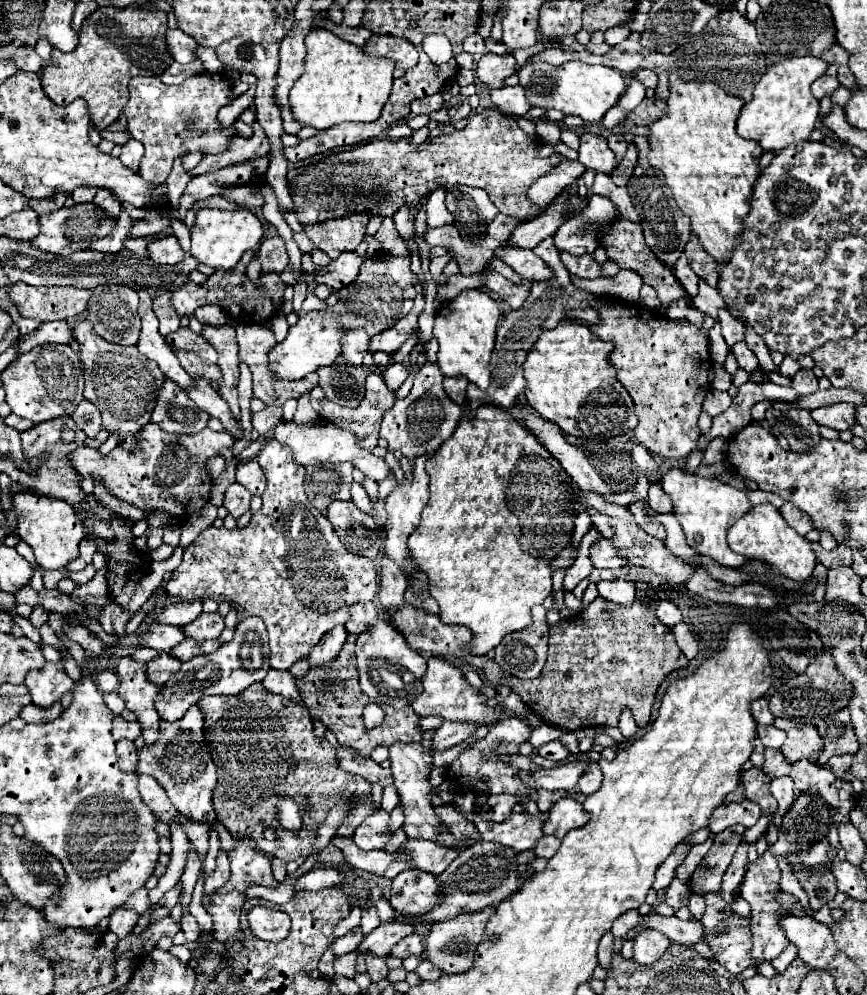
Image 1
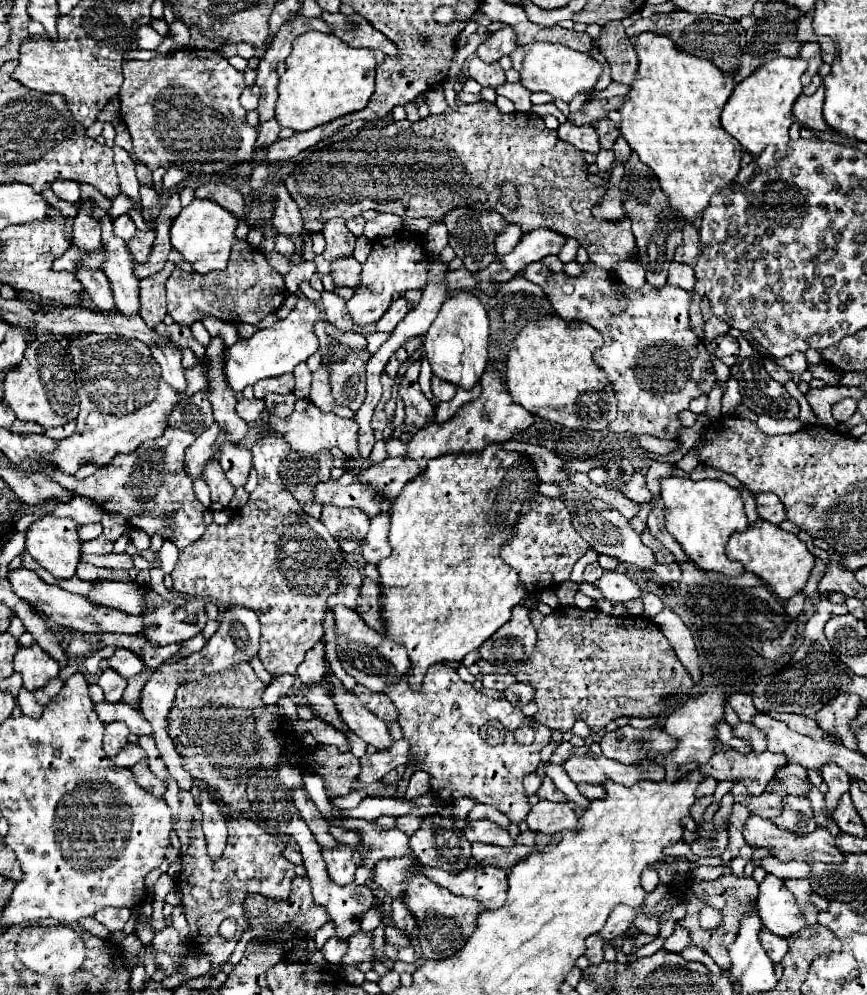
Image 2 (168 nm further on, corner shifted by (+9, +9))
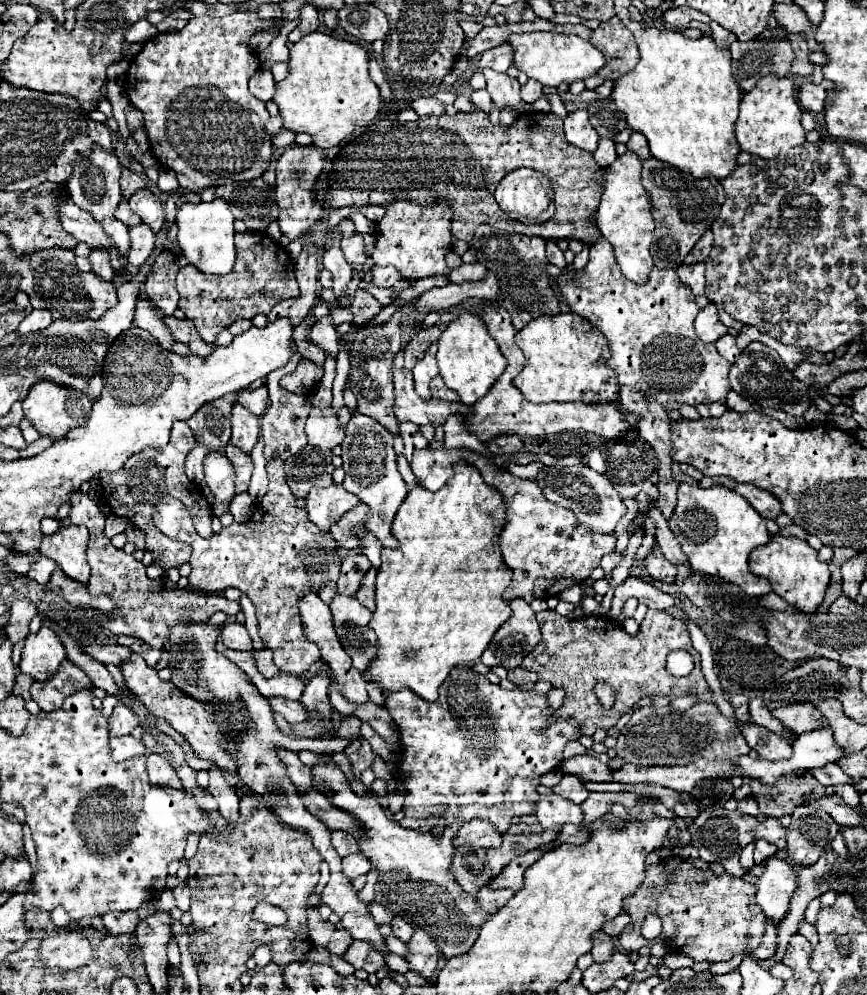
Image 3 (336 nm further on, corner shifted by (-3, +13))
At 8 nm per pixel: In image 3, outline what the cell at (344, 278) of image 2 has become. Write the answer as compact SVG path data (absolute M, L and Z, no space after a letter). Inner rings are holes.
M375 265L369 273L373 275L373 283L377 287L393 287L393 283L401 279L401 275L399 275L399 271L395 271L395 267L379 267L379 265Z

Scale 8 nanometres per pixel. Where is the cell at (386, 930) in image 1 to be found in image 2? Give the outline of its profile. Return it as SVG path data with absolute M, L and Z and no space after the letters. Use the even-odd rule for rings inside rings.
M355 933L347 939L347 953L343 955L341 959L341 965L359 965L363 961L373 961L375 955L373 955L373 937L371 933Z

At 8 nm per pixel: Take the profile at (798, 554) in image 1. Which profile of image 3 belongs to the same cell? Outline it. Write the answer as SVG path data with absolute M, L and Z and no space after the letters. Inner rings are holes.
M779 533L771 535L771 539L765 545L751 551L749 569L759 577L769 579L773 591L779 597L783 597L787 603L795 605L805 613L811 613L819 607L819 603L825 597L825 589L829 585L829 567L827 563L817 559L817 551L803 539L783 537Z

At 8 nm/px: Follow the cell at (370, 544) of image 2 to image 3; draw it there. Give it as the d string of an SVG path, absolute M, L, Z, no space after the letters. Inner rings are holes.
M355 413L347 425L347 435L345 435L341 447L343 447L343 451L341 451L343 469L347 473L343 485L347 487L347 491L353 491L355 495L359 495L359 499L363 503L367 503L371 507L367 531L371 531L381 541L383 547L389 547L389 549L399 547L399 541L391 533L391 523L393 523L393 517L395 517L399 505L407 497L409 489L397 471L393 435L377 419Z

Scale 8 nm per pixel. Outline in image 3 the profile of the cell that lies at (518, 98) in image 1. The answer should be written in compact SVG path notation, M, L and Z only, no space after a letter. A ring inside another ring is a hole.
M529 79L529 81L521 87L521 99L523 99L525 103L533 103L533 101L537 101L537 99L541 97L541 89L543 89L541 83L535 83L535 79Z

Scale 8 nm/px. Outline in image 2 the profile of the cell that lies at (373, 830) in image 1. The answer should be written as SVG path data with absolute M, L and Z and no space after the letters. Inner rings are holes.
M329 827L329 831L331 831L331 837L335 837L337 839L337 843L341 843L341 845L351 845L351 847L355 847L357 843L359 843L359 835L355 833L355 831L347 831L347 829L341 829L341 827Z

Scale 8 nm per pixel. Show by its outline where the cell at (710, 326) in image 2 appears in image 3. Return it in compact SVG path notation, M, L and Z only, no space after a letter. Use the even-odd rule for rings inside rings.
M709 303L697 315L697 319L695 319L695 331L697 331L697 335L701 335L701 339L705 343L715 343L719 337L723 337L723 335L729 333L729 327L725 327L721 323L717 307L713 303Z

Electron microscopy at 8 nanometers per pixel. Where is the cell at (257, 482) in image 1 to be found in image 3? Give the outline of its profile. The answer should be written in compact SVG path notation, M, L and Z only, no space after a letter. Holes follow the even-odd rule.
M227 445L227 453L229 461L233 463L235 467L235 489L237 493L243 493L249 489L249 479L251 479L251 471L253 471L253 461L251 461L251 455L241 451L239 447L235 445Z

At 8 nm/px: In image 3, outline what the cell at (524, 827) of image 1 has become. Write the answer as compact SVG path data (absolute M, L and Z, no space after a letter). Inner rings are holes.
M471 819L467 821L457 837L453 839L453 845L463 845L463 843L471 843L473 847L499 847L501 845L501 837L503 833L497 831L497 827L493 827L491 821L483 821L483 819Z

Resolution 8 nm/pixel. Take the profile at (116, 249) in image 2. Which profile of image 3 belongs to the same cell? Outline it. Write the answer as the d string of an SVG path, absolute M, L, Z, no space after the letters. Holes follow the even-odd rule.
M95 147L95 151L91 153L91 159L87 163L77 163L75 171L71 175L71 179L67 181L67 189L71 199L75 201L75 205L79 205L81 209L89 211L93 215L93 219L103 227L103 231L109 235L109 239L113 241L121 263L127 267L127 251L129 251L129 227L125 223L121 223L119 219L115 219L115 209L121 203L121 191L119 191L119 177L121 177L121 163L117 159L115 153L103 151L101 147Z

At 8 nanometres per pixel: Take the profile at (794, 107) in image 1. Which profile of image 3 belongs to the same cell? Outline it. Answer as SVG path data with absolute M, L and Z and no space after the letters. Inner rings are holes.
M771 73L761 77L755 89L743 93L739 117L735 123L735 135L743 151L763 159L775 159L781 149L805 143L805 129L801 127L801 107L795 93L797 85L791 77L777 77Z

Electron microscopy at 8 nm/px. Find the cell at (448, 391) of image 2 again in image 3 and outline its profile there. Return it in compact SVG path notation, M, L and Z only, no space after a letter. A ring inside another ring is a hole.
M437 375L437 377L431 381L431 395L433 395L435 399L441 399L441 401L459 401L459 395L455 395L455 391L451 391L451 389L443 383L441 375Z

